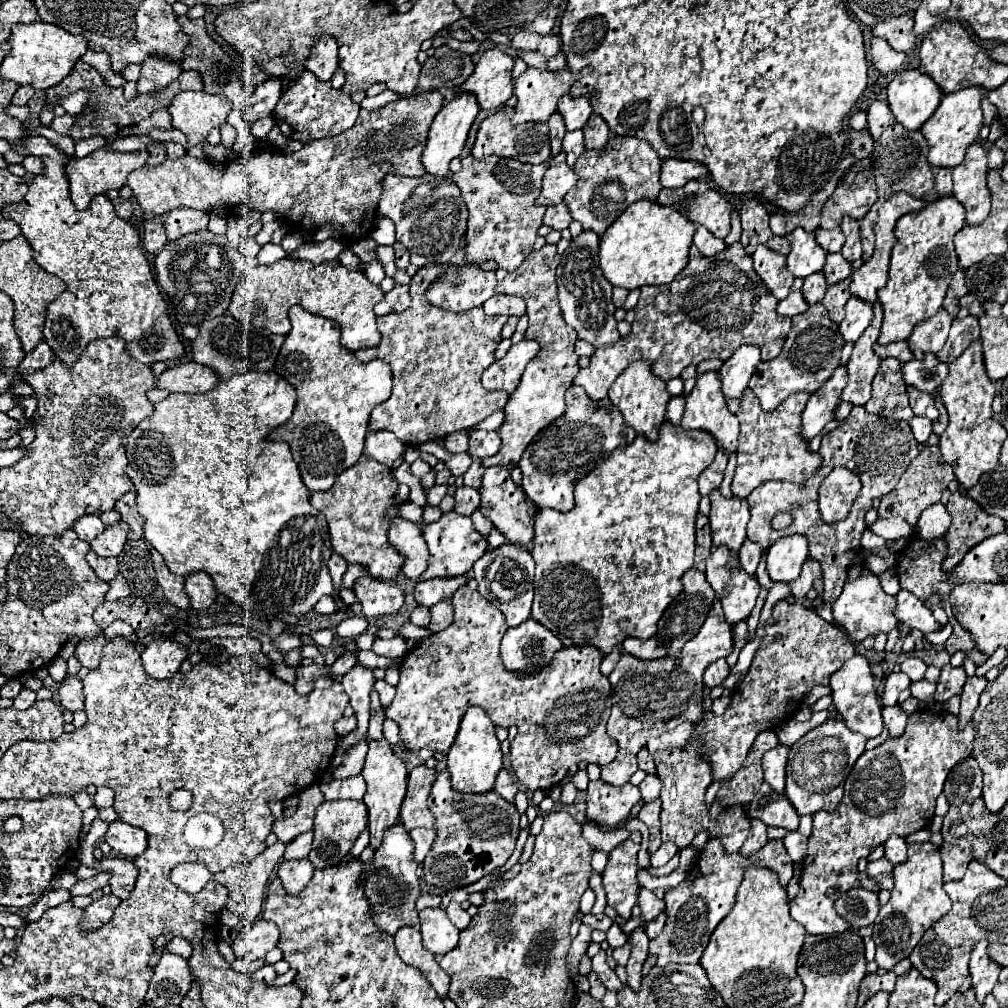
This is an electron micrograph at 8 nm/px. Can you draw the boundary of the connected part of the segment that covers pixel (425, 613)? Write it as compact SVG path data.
M417 607L413 613L411 613L411 623L415 625L421 625L421 627L427 627L431 621L431 611L427 607Z

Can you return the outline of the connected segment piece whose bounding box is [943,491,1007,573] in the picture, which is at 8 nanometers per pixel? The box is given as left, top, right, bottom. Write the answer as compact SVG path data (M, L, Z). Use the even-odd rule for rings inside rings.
M961 491L951 493L947 511L951 515L951 527L945 533L947 539L947 557L943 561L945 573L949 573L967 555L971 547L1007 529L1007 525L999 521L999 517L983 513L983 509Z

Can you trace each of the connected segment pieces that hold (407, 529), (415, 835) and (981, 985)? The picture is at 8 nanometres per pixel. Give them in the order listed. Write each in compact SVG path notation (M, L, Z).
M399 515L399 521L391 525L391 533L387 533L391 545L403 553L403 573L407 579L419 581L423 571L427 569L427 545L423 539L423 527L421 523L407 521Z
M411 829L409 835L411 835L413 843L415 843L415 861L417 861L417 863L423 863L427 851L429 851L431 845L433 845L435 829Z
M979 941L975 945L975 949L971 951L971 963L969 963L969 971L971 971L971 981L973 981L973 989L977 995L977 1001L985 1001L985 997L991 993L991 989L997 983L999 971L1001 967L995 965L995 961L989 959L987 955L987 941Z

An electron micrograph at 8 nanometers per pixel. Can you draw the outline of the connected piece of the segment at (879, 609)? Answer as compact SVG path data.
M857 563L849 569L845 587L841 597L833 603L833 615L839 625L843 625L849 633L849 637L857 643L861 643L865 637L875 635L875 633L889 633L891 629L898 626L899 621L893 615L895 609L895 597L887 595L881 589L879 577L875 577L863 563Z

